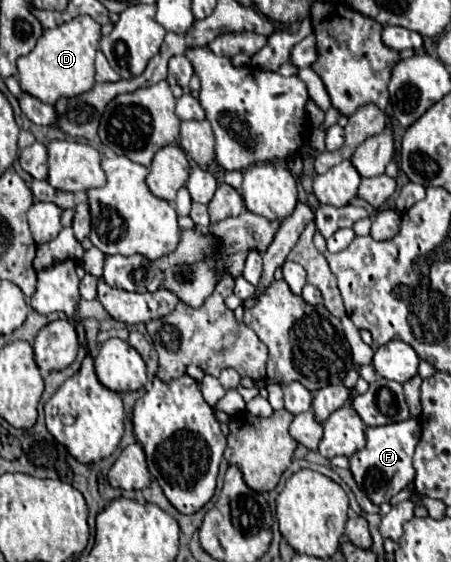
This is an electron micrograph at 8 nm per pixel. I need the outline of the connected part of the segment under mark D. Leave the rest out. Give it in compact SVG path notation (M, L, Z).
M74 17L54 29L44 29L36 47L18 59L18 81L22 91L44 103L56 103L58 97L74 97L90 91L94 85L94 57L100 41L100 25L92 17Z

